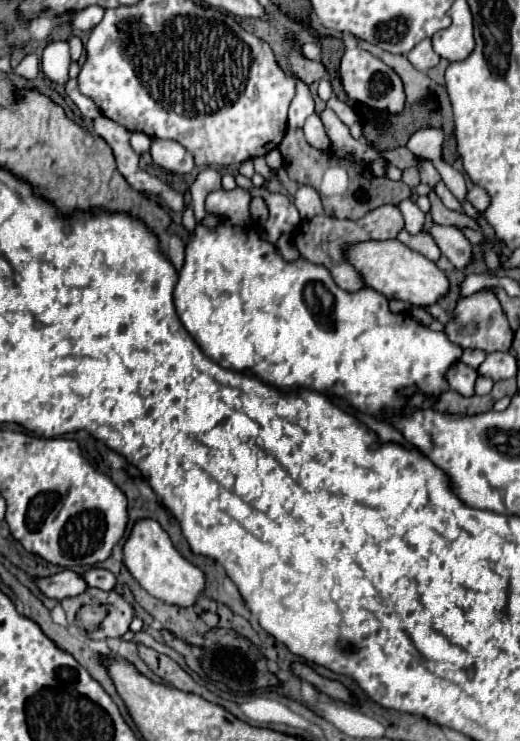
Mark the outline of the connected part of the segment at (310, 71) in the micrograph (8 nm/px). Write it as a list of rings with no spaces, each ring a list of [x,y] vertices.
[[[293,51],[293,53],[291,53],[289,65],[291,65],[291,71],[293,71],[305,85],[311,85],[313,81],[319,81],[319,79],[325,75],[325,69],[323,69],[321,63],[303,59],[303,57],[299,55],[299,51]]]

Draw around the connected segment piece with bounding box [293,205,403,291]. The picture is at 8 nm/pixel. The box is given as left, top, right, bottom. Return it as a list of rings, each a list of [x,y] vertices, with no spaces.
[[[381,205],[357,221],[337,219],[337,217],[327,217],[327,215],[317,215],[309,221],[301,221],[293,235],[293,243],[303,259],[307,259],[315,265],[325,265],[331,271],[333,281],[341,289],[357,291],[363,287],[363,281],[361,281],[359,273],[345,261],[345,257],[341,253],[341,245],[343,243],[359,243],[359,241],[367,241],[367,239],[395,239],[397,233],[401,231],[401,227],[403,227],[403,215],[401,215],[399,207],[397,205]]]

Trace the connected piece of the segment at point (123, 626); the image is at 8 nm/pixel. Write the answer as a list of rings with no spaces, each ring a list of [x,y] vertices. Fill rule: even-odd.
[[[115,591],[103,593],[103,605],[107,605],[107,617],[103,621],[103,639],[121,637],[133,619],[133,607]]]

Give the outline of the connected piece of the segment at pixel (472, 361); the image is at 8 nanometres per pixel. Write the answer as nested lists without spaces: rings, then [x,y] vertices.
[[[465,349],[465,351],[463,351],[463,355],[461,355],[461,361],[463,361],[463,363],[467,363],[469,367],[473,367],[473,369],[477,369],[477,367],[483,363],[483,359],[485,359],[485,353],[483,353],[483,351],[479,351],[479,349],[475,349],[475,351]]]

